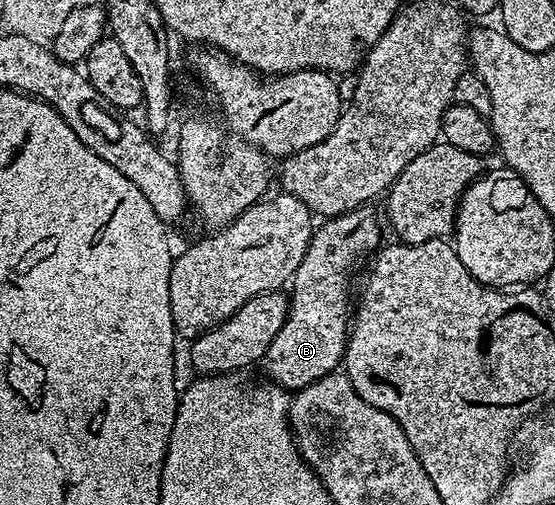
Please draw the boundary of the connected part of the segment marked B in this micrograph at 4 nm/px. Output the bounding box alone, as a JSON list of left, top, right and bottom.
[263,205,382,393]

